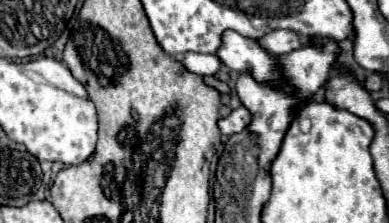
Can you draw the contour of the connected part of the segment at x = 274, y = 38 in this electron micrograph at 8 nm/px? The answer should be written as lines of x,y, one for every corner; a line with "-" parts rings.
270,30
268,34
264,34
264,36
258,40
258,44
260,44
266,52
270,52
270,54
274,54
274,56
280,56
280,54
288,54
288,52
292,52
292,50
298,50
298,48
302,46
302,40
300,40
300,36
298,36
296,32
292,32
292,30

